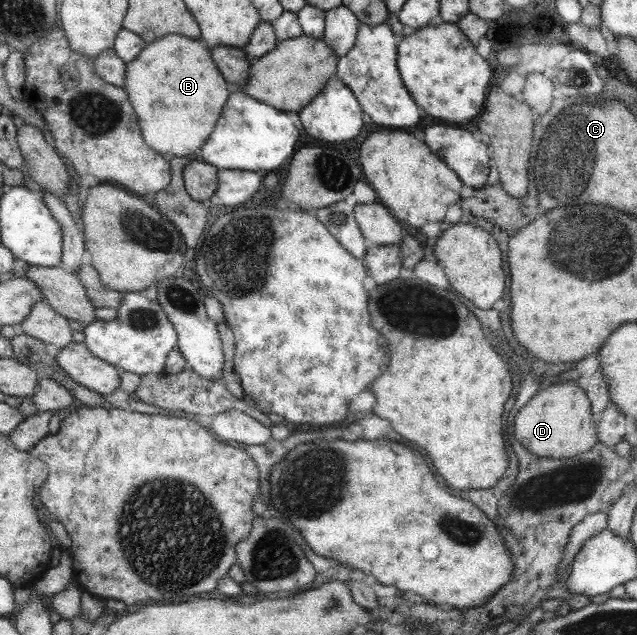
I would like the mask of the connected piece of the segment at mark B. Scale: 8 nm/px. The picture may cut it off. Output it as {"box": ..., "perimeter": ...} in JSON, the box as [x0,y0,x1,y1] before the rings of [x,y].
{"box":[123,34,232,157],"perimeter":[[[167,34],[146,44],[141,53],[139,59],[126,64],[123,89],[129,93],[131,103],[135,103],[139,127],[143,127],[142,139],[161,155],[183,157],[193,154],[213,131],[232,87],[218,70],[210,50],[200,40]]]}

